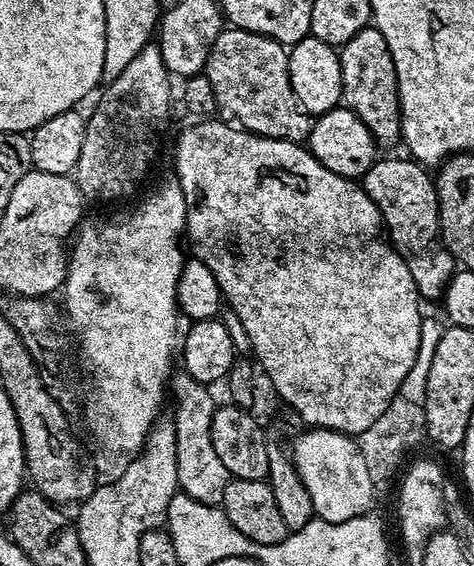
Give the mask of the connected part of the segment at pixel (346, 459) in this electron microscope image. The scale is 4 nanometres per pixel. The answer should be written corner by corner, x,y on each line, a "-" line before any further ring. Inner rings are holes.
302,429
302,434
291,442
291,455
295,468
314,505
314,515
325,522
346,522
368,514
374,508
375,485
367,470
358,443
350,435
334,430

